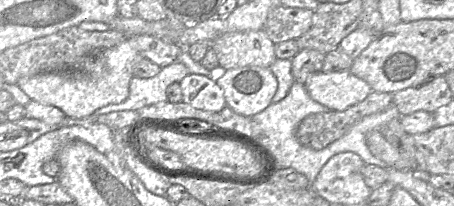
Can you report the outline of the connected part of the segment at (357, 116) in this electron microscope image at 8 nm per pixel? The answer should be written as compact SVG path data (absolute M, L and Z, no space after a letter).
M372 91L363 101L344 111L326 111L305 117L296 132L305 147L321 150L341 138L357 121L393 104L393 94Z

